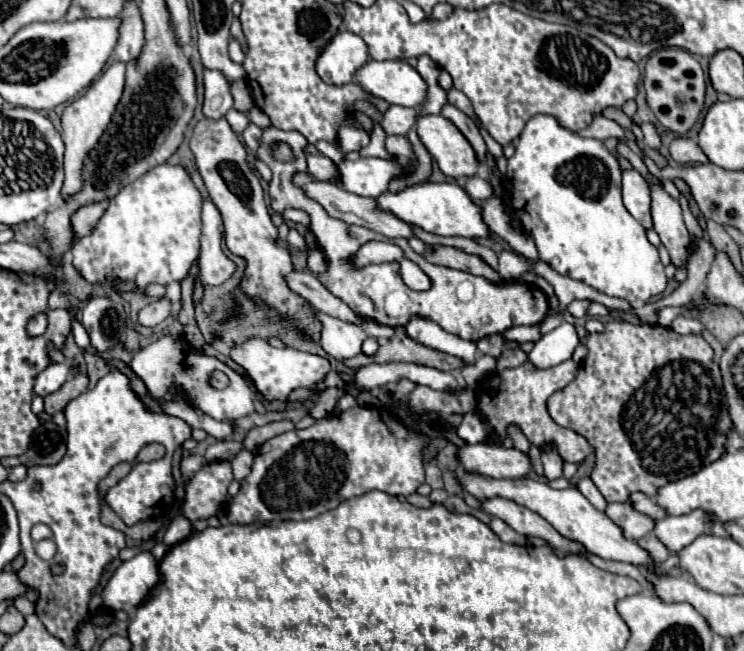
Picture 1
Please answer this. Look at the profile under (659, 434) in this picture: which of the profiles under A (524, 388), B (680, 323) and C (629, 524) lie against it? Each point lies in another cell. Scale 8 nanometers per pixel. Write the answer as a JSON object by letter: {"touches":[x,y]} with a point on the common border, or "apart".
{"A":{"touches":[564,425]},"B":{"touches":[684,334]},"C":{"touches":[617,502]}}

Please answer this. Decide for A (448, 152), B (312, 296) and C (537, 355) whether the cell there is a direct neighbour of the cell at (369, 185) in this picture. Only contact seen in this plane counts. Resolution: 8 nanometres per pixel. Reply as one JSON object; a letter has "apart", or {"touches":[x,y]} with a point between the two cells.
{"A":"apart","B":"apart","C":"apart"}

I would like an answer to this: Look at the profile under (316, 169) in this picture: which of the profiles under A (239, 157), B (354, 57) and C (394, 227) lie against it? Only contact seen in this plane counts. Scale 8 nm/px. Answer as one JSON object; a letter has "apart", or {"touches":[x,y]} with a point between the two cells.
{"A":"apart","B":"apart","C":{"touches":[322,180]}}

